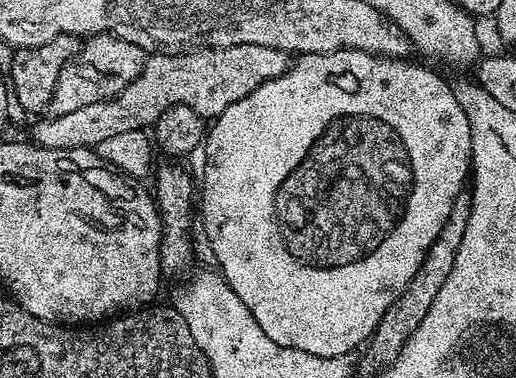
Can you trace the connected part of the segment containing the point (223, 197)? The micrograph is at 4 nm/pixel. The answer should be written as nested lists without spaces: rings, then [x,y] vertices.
[[[362,50],[303,54],[290,65],[286,74],[259,84],[255,92],[243,96],[243,100],[235,100],[231,108],[223,108],[221,115],[212,119],[208,127],[203,143],[205,171],[201,174],[201,182],[199,178],[199,218],[201,214],[201,222],[205,225],[203,233],[215,252],[216,269],[275,344],[299,348],[299,352],[311,352],[311,356],[324,358],[343,358],[352,355],[356,346],[364,347],[379,320],[383,320],[383,312],[395,304],[399,292],[403,292],[411,276],[419,272],[427,248],[431,248],[435,236],[439,236],[439,228],[447,224],[447,216],[451,216],[455,196],[466,189],[473,161],[467,116],[463,116],[463,108],[459,108],[454,87],[448,86],[435,71],[413,61],[379,58]]]

